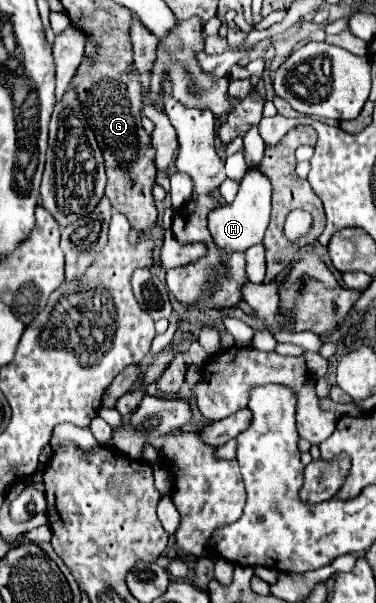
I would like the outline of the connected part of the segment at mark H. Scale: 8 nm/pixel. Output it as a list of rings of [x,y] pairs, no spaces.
[[[249,168],[239,186],[239,194],[233,202],[233,208],[229,208],[229,204],[221,204],[207,216],[207,226],[217,248],[229,254],[245,252],[247,248],[263,242],[269,224],[269,212],[271,212],[271,182],[257,168]]]

